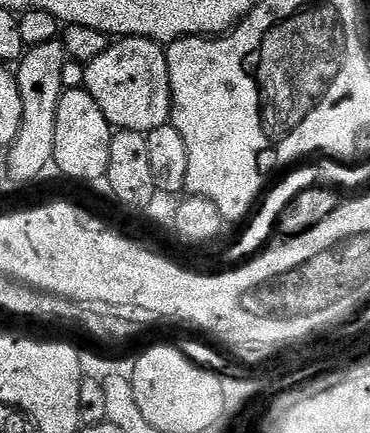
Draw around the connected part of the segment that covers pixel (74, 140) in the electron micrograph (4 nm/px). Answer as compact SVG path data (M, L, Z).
M86 88L64 89L61 99L57 103L57 139L55 140L54 168L59 168L67 177L75 181L99 181L102 182L107 176L109 167L109 143L113 130L105 115L101 115L101 107L89 95Z

